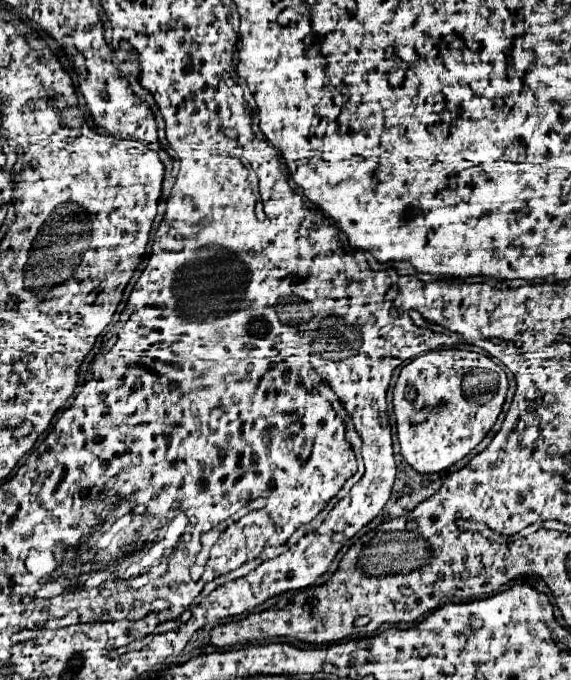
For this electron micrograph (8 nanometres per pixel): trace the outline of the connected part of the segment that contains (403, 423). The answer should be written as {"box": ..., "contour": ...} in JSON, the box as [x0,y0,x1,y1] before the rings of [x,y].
{"box":[394,349,508,475],"contour":[[[436,349],[402,367],[394,385],[394,415],[406,463],[426,475],[440,473],[468,455],[492,429],[506,397],[508,379],[492,357],[464,349]]]}

